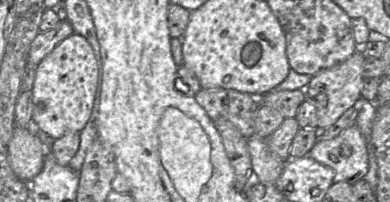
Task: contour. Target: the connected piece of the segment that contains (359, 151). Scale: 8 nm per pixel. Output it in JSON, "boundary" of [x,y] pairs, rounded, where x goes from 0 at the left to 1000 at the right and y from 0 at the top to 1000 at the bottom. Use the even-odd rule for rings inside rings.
{"boundary":[[[908,614],[851,688],[815,688],[790,772],[856,847],[856,901],[897,911],[933,886],[944,847],[936,688]]]}

